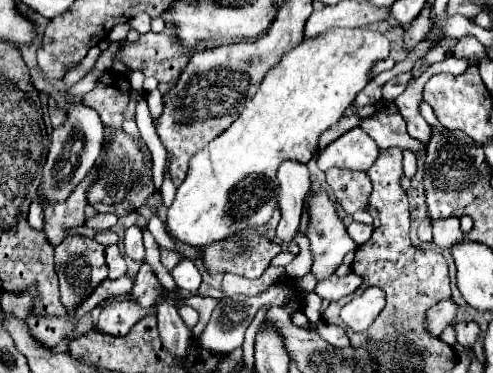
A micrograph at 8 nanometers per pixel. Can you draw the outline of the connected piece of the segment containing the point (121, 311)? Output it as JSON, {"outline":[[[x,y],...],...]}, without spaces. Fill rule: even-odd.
{"outline":[[[110,302],[102,306],[98,328],[110,336],[126,336],[128,330],[142,318],[142,314],[154,314],[154,308],[140,308],[136,302]]]}

